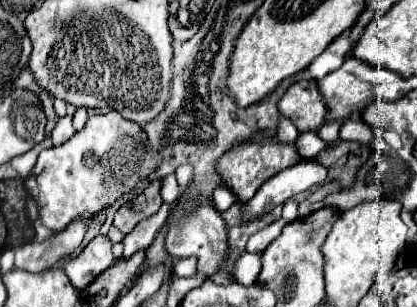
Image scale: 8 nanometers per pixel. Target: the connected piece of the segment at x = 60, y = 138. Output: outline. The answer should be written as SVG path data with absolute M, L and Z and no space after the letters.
M63 116L63 118L57 122L57 126L55 126L53 134L51 134L51 142L53 142L53 146L61 146L61 144L65 144L73 134L75 134L75 128L73 128L73 124L71 124L71 116Z

